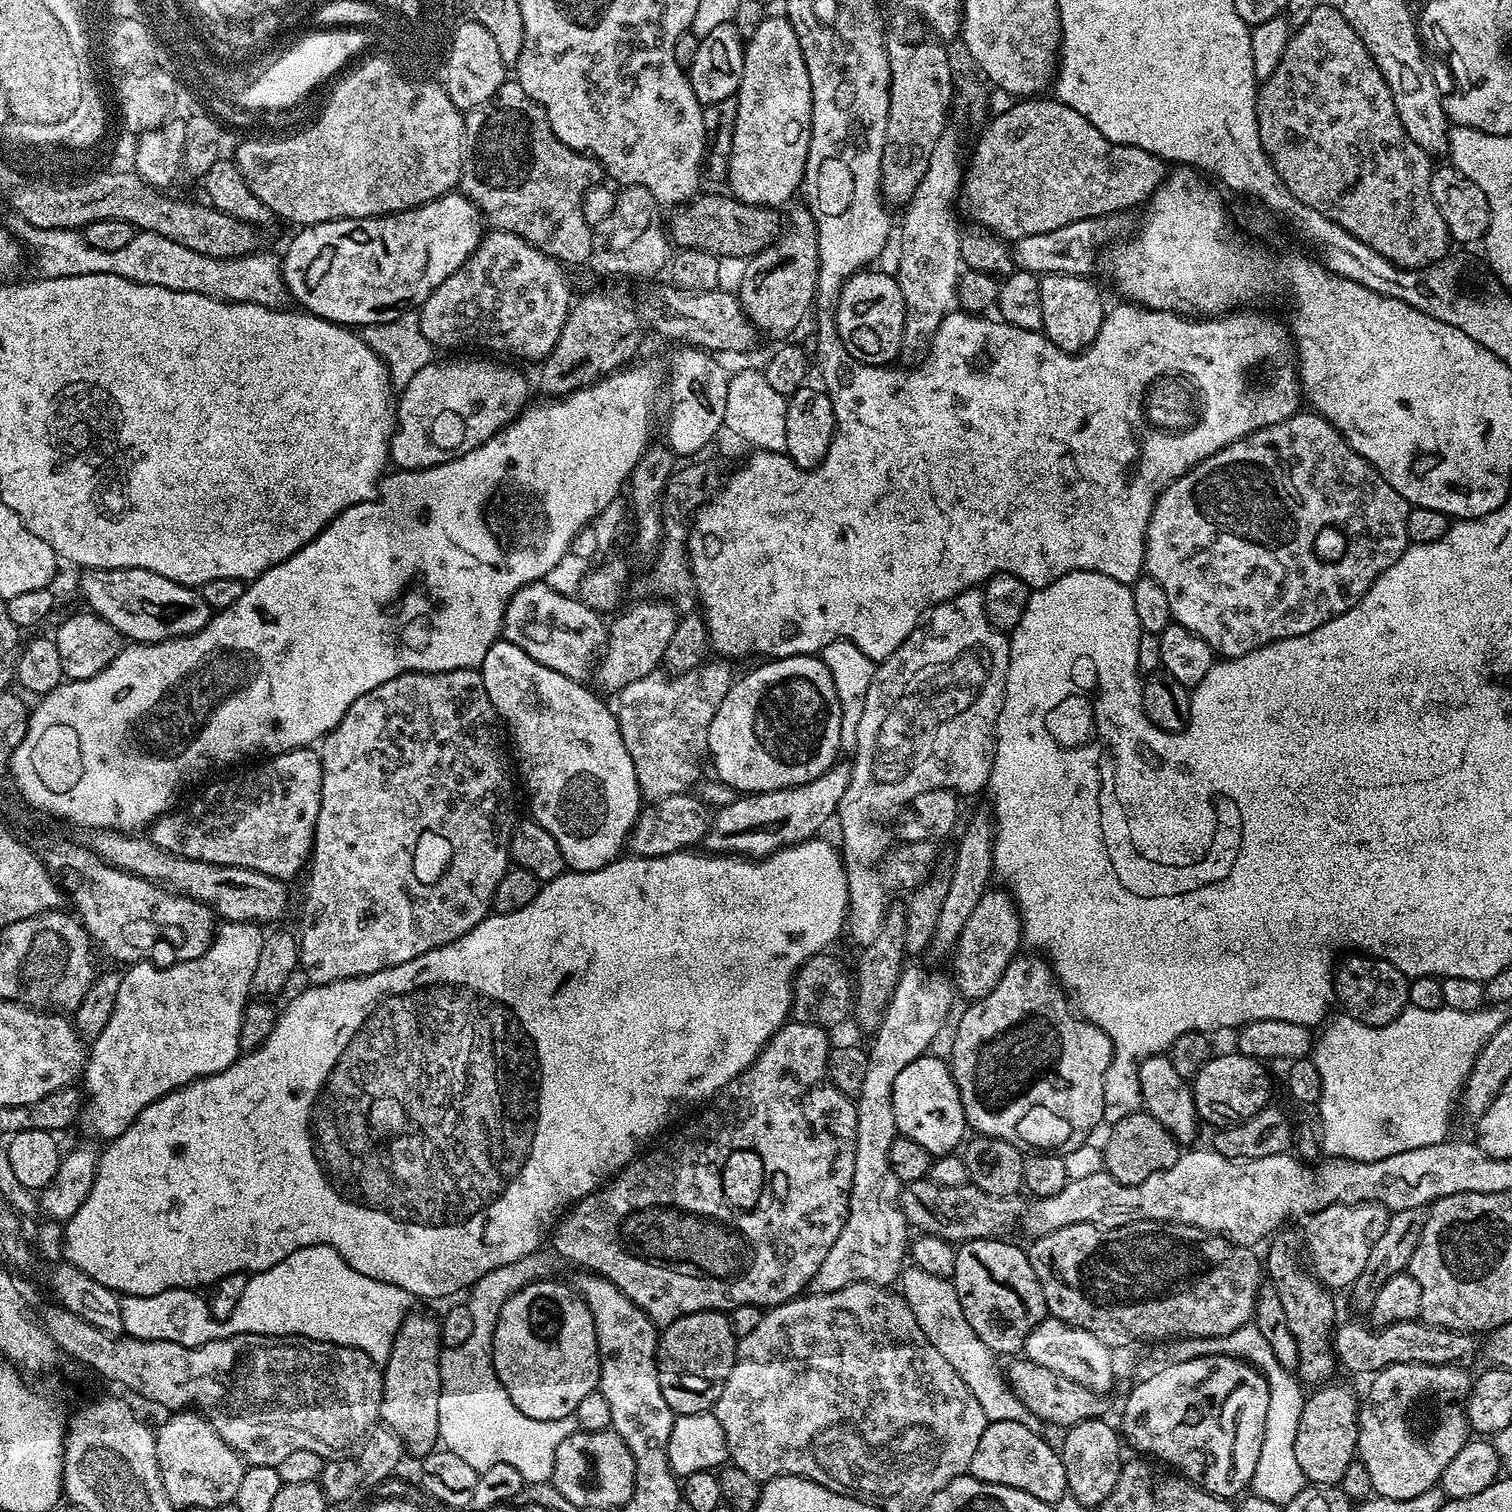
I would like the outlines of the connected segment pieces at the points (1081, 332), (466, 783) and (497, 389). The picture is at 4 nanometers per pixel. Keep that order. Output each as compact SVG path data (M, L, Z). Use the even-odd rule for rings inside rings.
M1061 272L1039 277L1040 301L1042 302L1042 331L1054 346L1063 352L1077 353L1091 346L1106 315L1100 292L1083 276L1067 276Z
M475 667L449 672L399 672L390 678L390 682L382 682L382 686L374 686L374 690L362 694L353 702L350 710L346 710L342 722L338 722L338 726L324 737L318 748L322 766L322 794L316 836L312 840L310 867L307 869L304 929L298 932L298 968L301 973L304 971L309 985L333 984L346 978L369 976L378 970L410 962L431 948L453 944L462 938L462 934L474 930L474 926L481 924L490 915L493 911L492 896L510 867L510 838L518 819L516 796L512 793L514 768L508 765L507 751L502 721L490 702L490 694L486 694L484 676Z
M439 360L422 366L399 393L398 419L390 441L390 460L397 469L433 468L456 460L504 431L529 403L527 378L508 364L495 364L492 360Z

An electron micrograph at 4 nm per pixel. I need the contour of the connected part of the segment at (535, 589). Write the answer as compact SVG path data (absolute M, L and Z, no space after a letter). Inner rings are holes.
M547 582L523 584L506 606L502 636L530 654L534 662L566 678L584 682L606 643L606 624L600 620L603 620L601 613L586 607L576 596L550 590Z

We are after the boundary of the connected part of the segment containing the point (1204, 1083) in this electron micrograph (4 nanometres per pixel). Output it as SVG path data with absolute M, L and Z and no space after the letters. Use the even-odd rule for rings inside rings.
M1232 1054L1213 1055L1202 1066L1202 1070L1191 1081L1192 1097L1196 1099L1196 1111L1201 1117L1221 1116L1224 1122L1239 1122L1258 1114L1269 1107L1272 1096L1272 1080L1268 1077L1265 1065L1254 1057Z

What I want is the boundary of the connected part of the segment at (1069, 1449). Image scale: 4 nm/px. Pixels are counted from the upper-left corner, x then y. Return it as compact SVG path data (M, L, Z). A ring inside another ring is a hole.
M1097 1418L1078 1422L1063 1433L1064 1441L1058 1444L1060 1461L1066 1470L1067 1495L1073 1496L1084 1510L1090 1510L1106 1502L1106 1498L1110 1498L1110 1490L1114 1490L1114 1485L1118 1483L1122 1463L1122 1457L1120 1457L1122 1436L1106 1421L1107 1419Z

